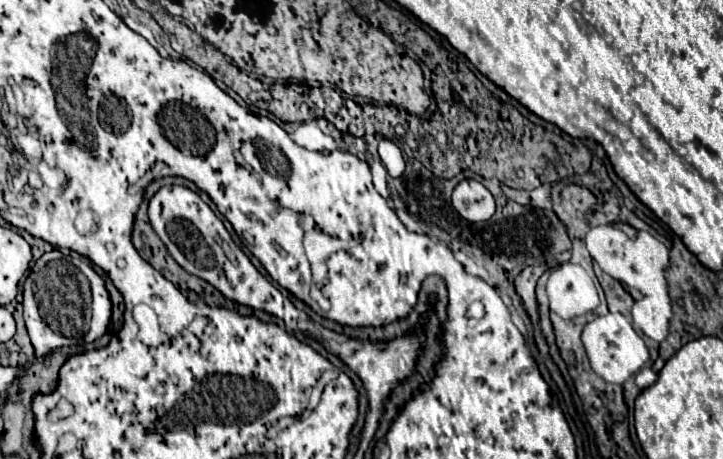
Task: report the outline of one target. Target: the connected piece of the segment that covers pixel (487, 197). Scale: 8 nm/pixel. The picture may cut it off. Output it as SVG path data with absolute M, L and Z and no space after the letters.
M465 179L453 191L453 207L467 221L487 221L495 213L495 199L479 181Z

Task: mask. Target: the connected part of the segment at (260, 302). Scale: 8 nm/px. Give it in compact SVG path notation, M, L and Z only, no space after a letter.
M161 187L153 199L149 201L148 217L155 229L155 233L161 237L161 241L165 243L165 247L169 249L171 257L191 275L211 283L215 289L219 289L227 299L247 305L251 309L261 309L269 315L275 315L279 319L283 319L285 323L289 323L289 331L299 329L299 319L311 323L309 317L305 317L303 313L299 313L299 309L293 307L293 303L289 303L287 297L283 297L279 293L277 287L273 287L271 283L255 267L247 257L237 257L239 265L235 267L223 253L221 249L221 241L229 239L231 235L227 233L225 225L219 223L221 219L211 211L211 207L191 189L187 187Z

